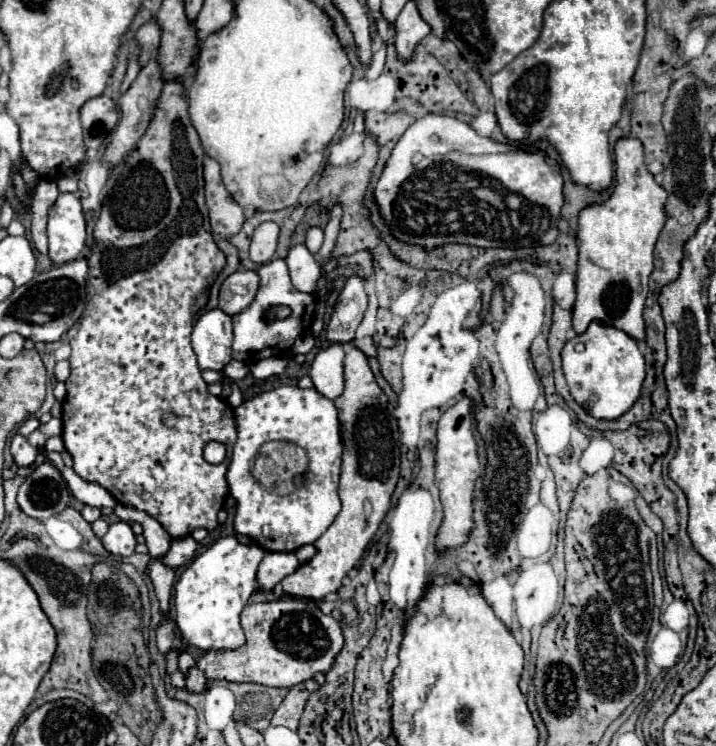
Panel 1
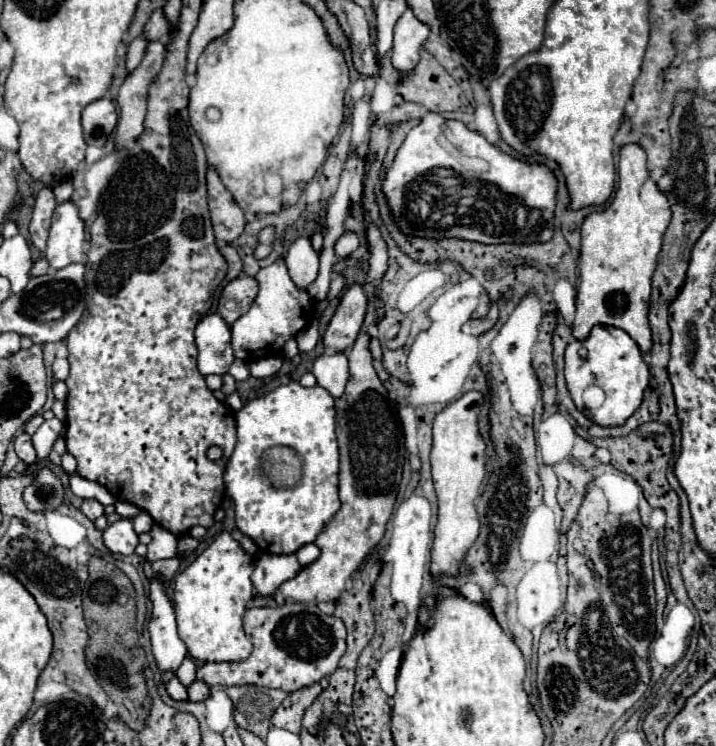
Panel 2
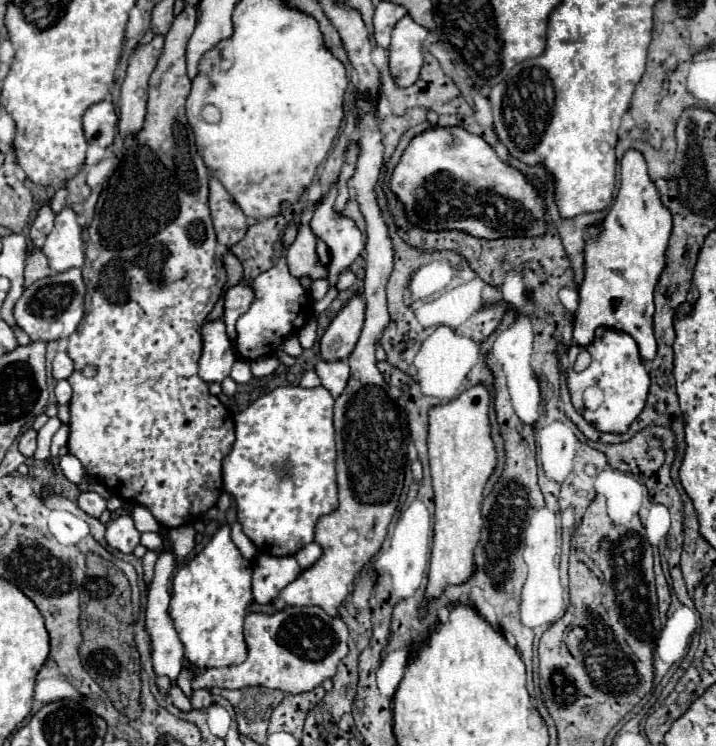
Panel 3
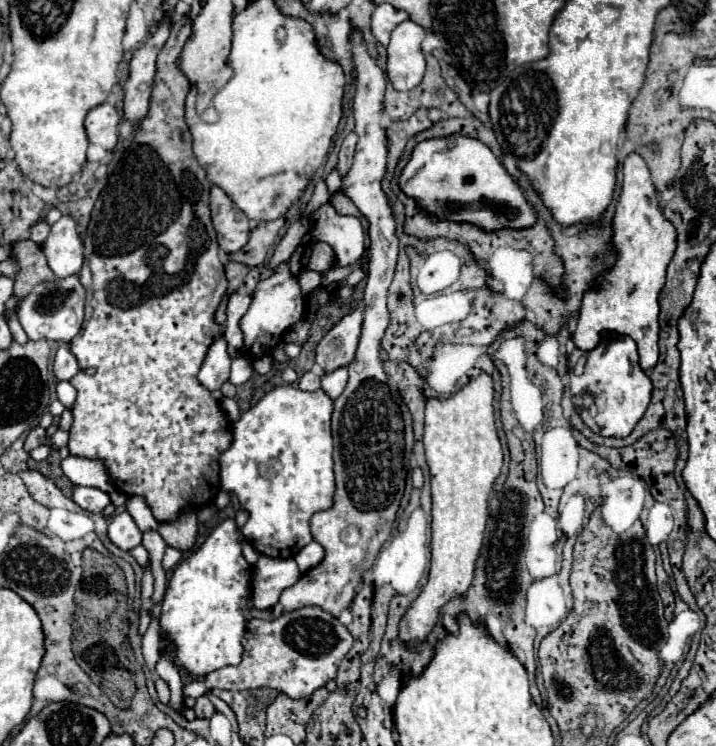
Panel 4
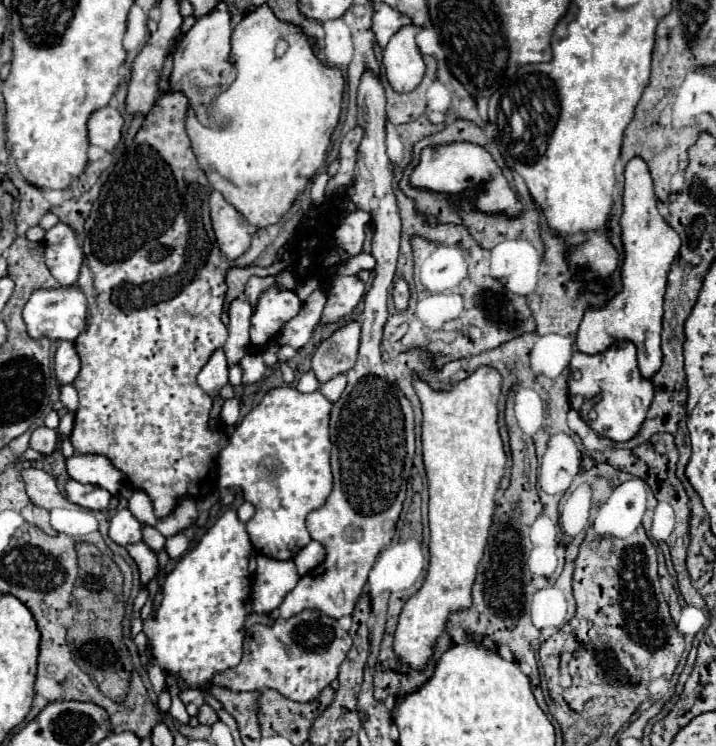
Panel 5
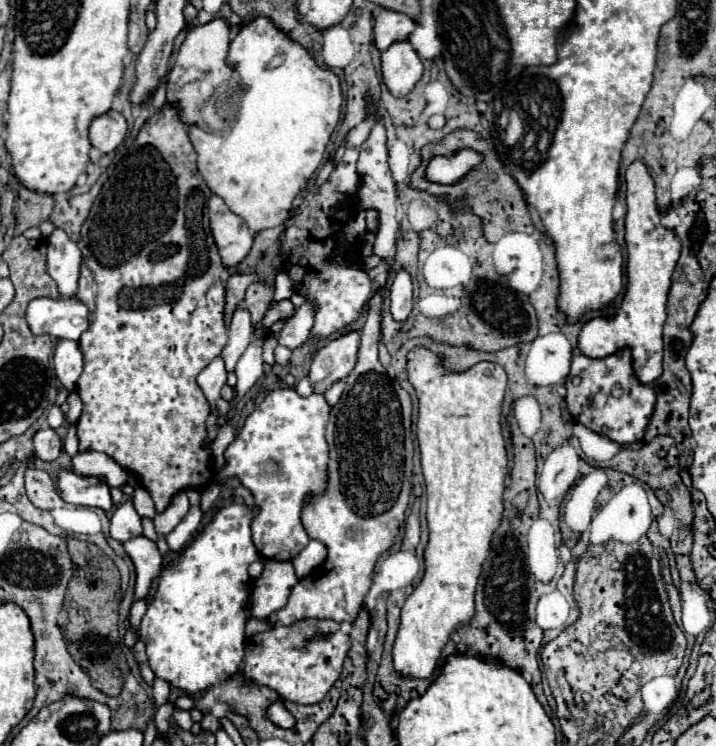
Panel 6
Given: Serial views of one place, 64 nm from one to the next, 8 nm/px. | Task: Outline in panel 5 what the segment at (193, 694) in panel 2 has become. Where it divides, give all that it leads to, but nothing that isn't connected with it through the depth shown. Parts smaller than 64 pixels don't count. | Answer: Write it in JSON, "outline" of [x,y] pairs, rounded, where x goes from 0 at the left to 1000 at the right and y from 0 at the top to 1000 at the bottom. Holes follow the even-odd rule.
{"outline":[[[288,941],[277,949],[277,968],[282,968],[282,971],[299,971],[304,965],[304,960],[302,960],[302,954],[296,952],[296,946],[291,946]]]}

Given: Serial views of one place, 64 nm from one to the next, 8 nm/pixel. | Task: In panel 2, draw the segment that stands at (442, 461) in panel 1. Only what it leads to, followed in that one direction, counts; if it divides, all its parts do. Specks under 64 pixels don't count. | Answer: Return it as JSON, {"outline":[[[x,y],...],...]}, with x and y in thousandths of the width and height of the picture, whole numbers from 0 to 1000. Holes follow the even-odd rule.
{"outline":[[[651,525],[637,539],[626,542],[606,560],[606,598],[603,598],[603,641],[612,665],[612,702],[606,710],[603,732],[603,769],[634,769],[648,740],[668,721],[668,689],[662,670],[668,665],[668,651],[676,643],[676,590],[668,579],[668,542],[673,536],[670,525]]]}

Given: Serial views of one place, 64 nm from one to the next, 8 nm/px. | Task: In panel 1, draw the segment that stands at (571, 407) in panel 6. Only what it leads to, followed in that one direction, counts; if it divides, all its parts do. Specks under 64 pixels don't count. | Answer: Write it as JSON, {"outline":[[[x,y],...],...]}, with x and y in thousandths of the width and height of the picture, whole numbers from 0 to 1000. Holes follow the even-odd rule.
{"outline":[[[832,429],[824,432],[816,448],[807,448],[804,453],[791,458],[791,464],[785,466],[785,493],[802,536],[810,544],[816,544],[830,560],[846,560],[846,563],[869,558],[888,539],[902,504],[899,477],[894,475],[888,456],[863,440]],[[807,458],[818,461],[816,472],[802,469]],[[827,528],[835,536],[827,539],[824,536]]]}

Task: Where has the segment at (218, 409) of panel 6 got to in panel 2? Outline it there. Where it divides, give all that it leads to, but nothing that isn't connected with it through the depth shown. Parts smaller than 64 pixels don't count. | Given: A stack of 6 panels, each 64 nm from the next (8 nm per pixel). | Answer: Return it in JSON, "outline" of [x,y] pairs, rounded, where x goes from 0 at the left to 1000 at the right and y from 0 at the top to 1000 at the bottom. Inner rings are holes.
{"outline":[[[288,421],[271,445],[277,466],[277,496],[282,504],[316,501],[327,485],[321,464],[321,437],[307,421]]]}

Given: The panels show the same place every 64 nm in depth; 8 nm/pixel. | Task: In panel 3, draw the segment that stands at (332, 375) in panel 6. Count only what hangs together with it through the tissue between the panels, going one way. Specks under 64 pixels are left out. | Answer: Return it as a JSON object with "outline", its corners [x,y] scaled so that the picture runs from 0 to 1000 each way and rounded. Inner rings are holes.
{"outline":[[[494,394],[480,408],[447,456],[447,477],[453,483],[483,483],[489,477],[508,434],[508,416],[511,405],[503,394]]]}

